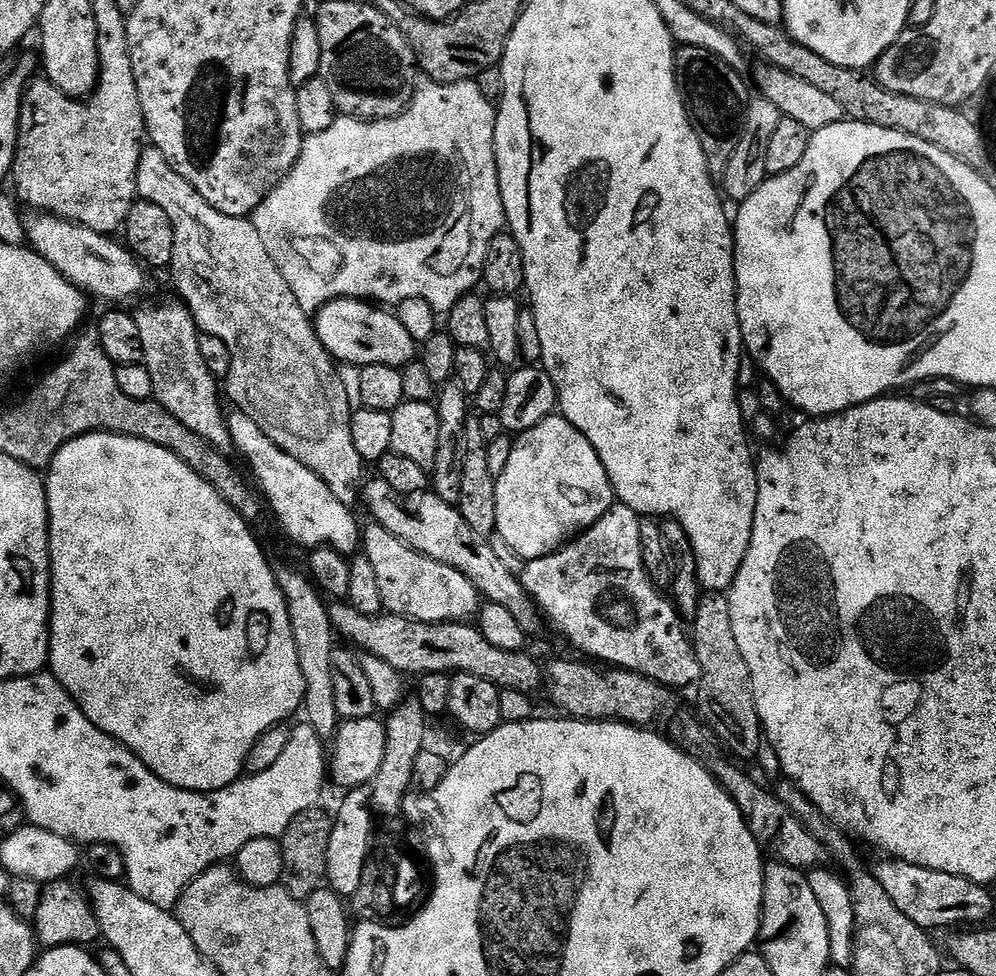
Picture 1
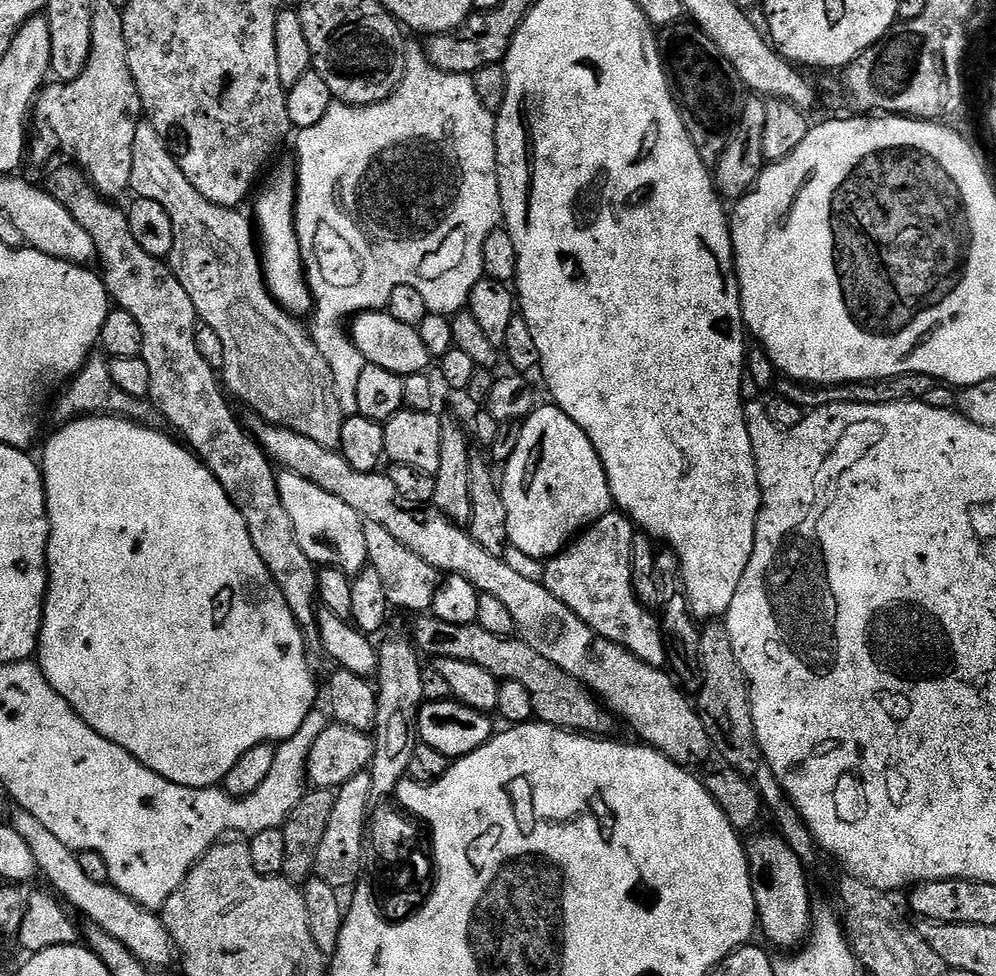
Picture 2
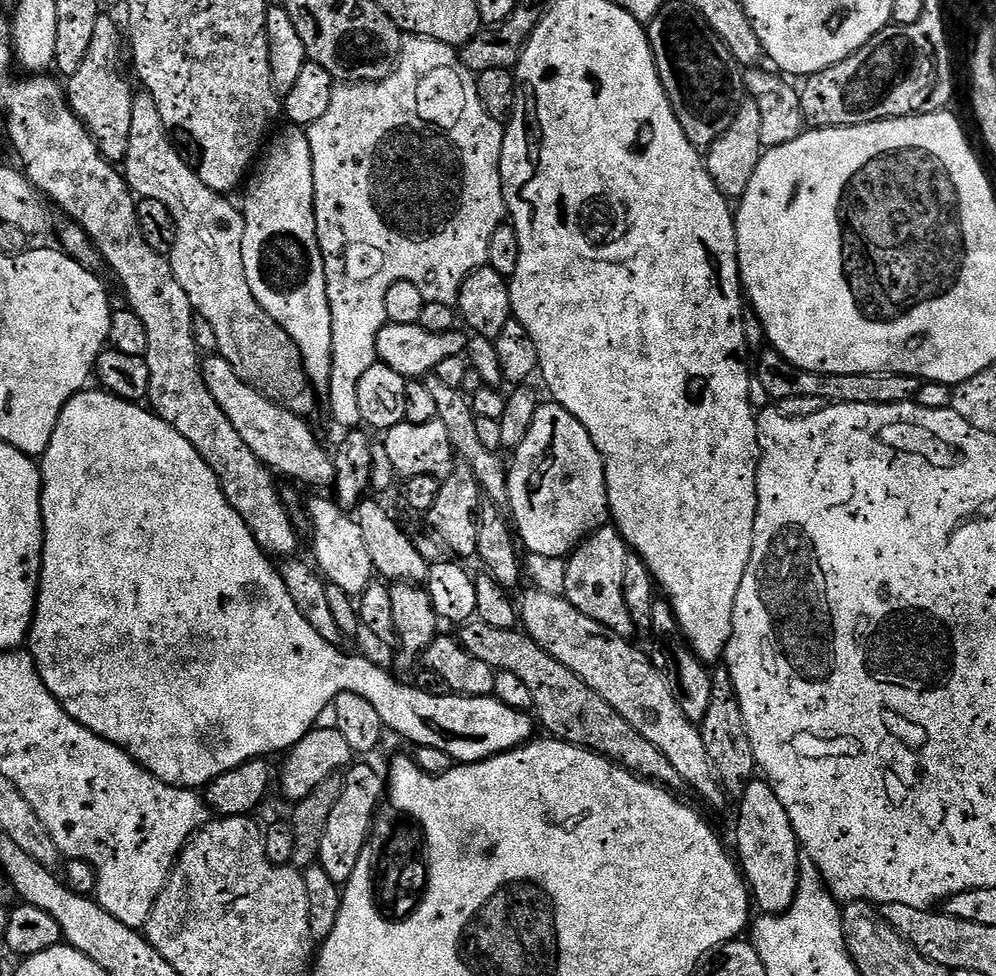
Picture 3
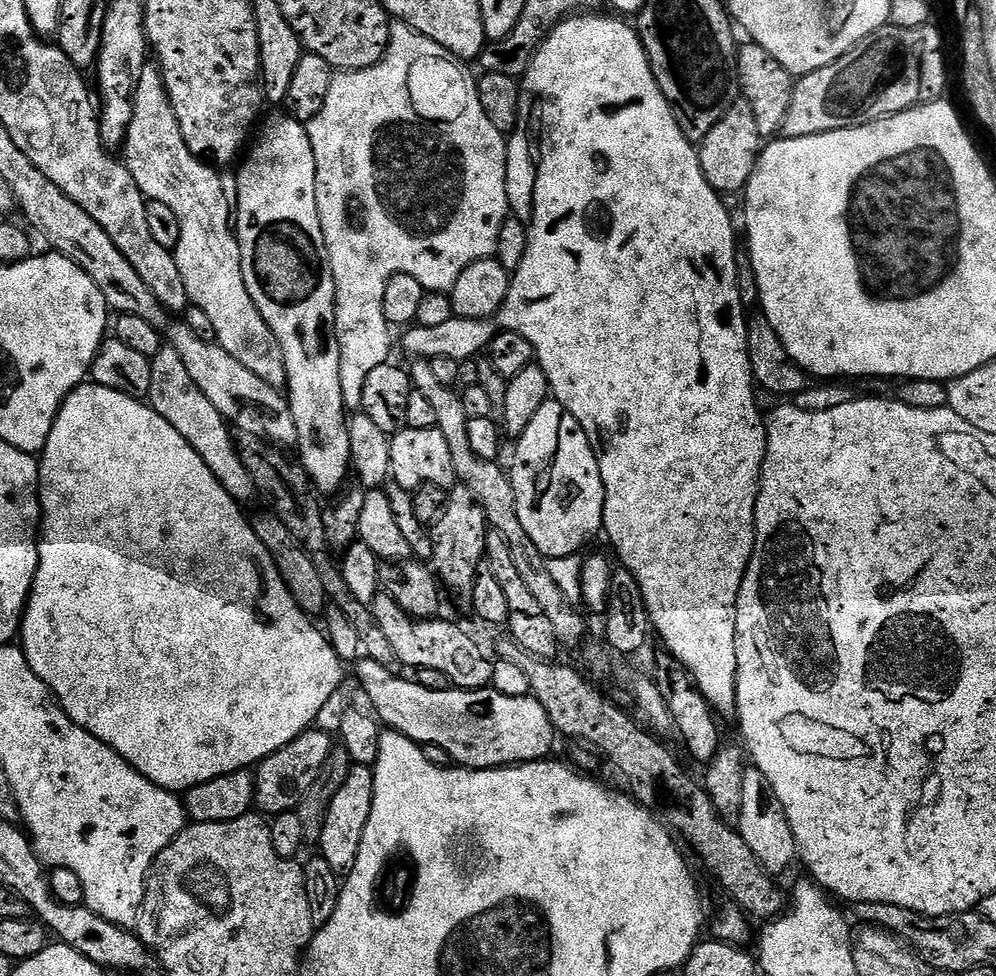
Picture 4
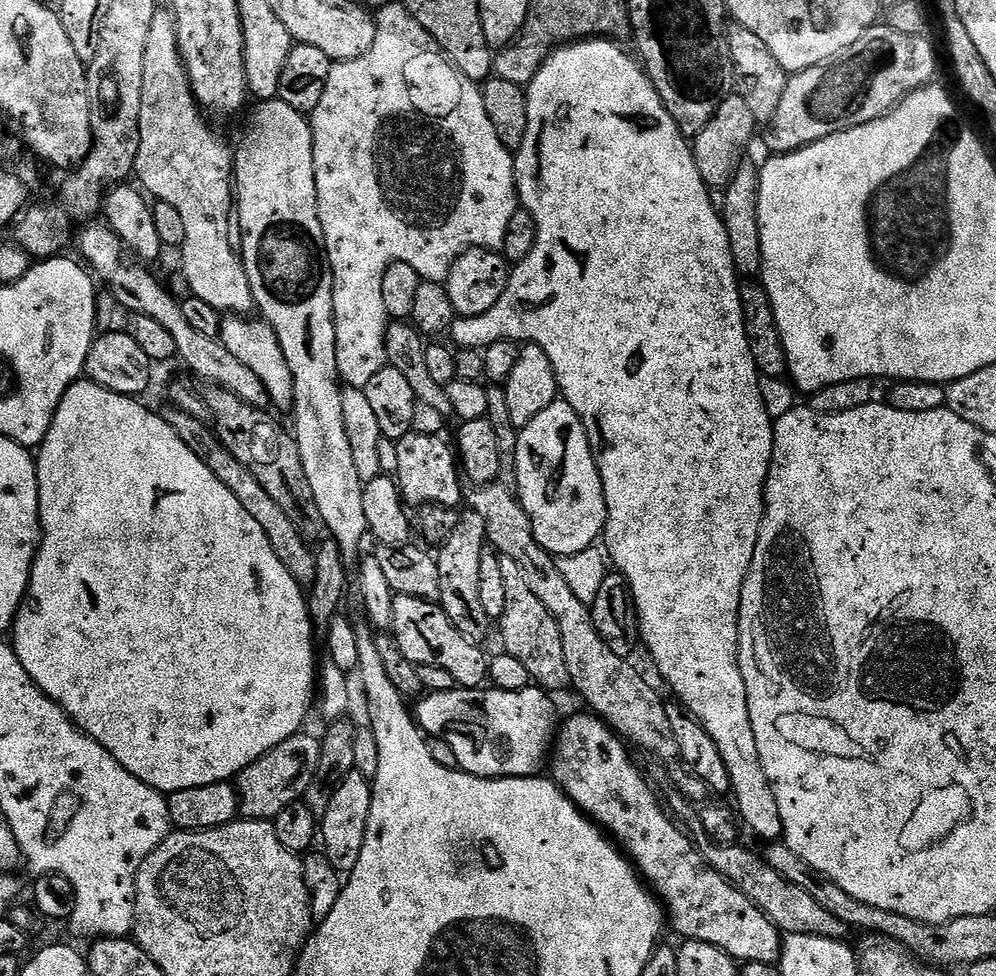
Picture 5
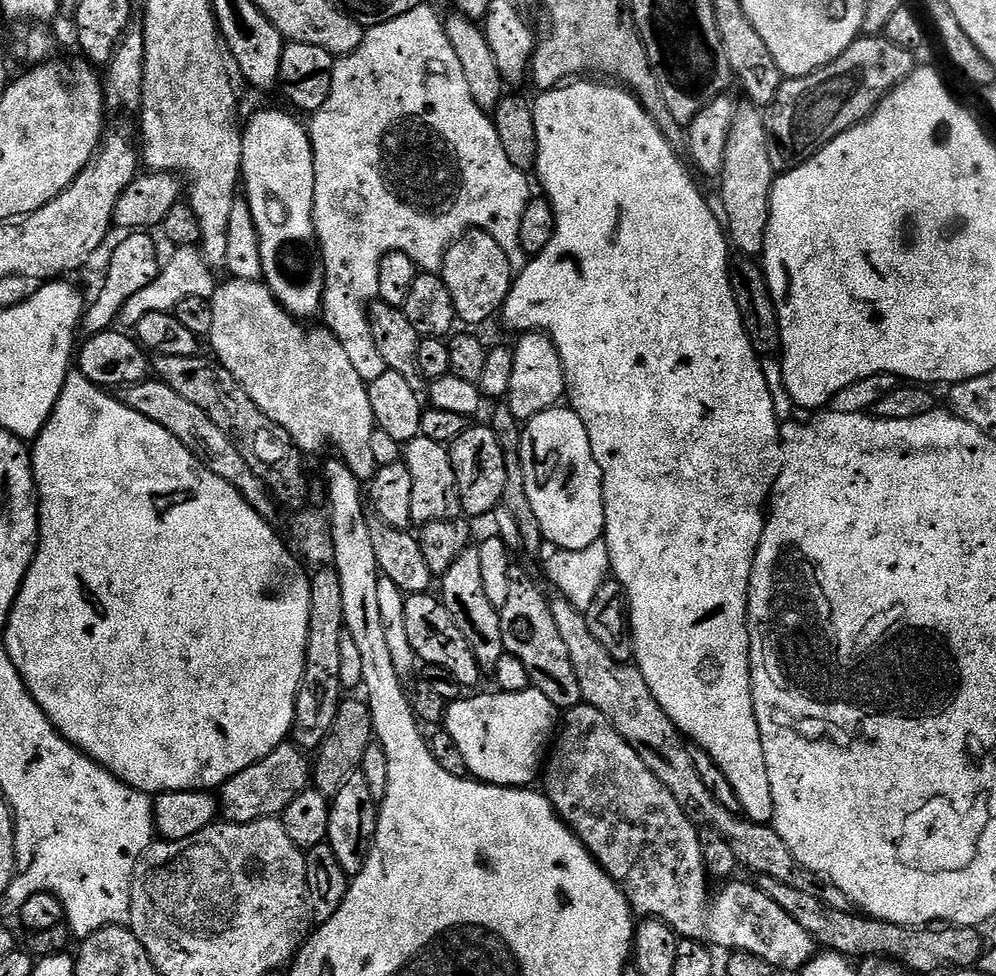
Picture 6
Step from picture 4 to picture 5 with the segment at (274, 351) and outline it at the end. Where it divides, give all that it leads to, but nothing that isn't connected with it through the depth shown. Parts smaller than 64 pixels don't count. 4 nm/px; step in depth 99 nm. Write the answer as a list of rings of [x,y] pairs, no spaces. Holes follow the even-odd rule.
[[[157,11],[154,22],[150,26],[150,35],[146,41],[146,62],[142,69],[142,118],[140,119],[140,145],[138,146],[138,158],[136,159],[135,179],[138,181],[139,187],[143,189],[149,197],[155,198],[161,204],[169,204],[174,206],[174,210],[178,210],[178,214],[182,214],[182,223],[186,226],[186,242],[182,251],[179,253],[180,260],[184,263],[184,280],[188,283],[187,291],[193,296],[202,298],[202,302],[210,302],[210,306],[214,306],[222,314],[248,314],[253,311],[252,291],[250,290],[250,278],[246,278],[246,270],[244,269],[244,261],[241,253],[233,246],[230,246],[229,225],[230,214],[234,211],[234,152],[224,140],[219,140],[212,133],[210,125],[204,121],[205,113],[196,102],[196,95],[192,92],[192,84],[188,80],[188,71],[184,68],[184,60],[180,56],[178,50],[178,34],[176,33],[176,22],[172,18],[171,11]]]

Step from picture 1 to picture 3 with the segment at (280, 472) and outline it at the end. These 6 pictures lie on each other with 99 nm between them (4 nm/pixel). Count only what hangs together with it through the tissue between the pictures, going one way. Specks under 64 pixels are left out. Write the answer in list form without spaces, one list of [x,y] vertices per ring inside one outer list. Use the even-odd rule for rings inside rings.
[[[324,494],[317,496],[320,496],[317,500],[312,500],[309,504],[307,501],[306,504],[306,520],[307,523],[312,523],[312,552],[316,555],[315,567],[328,584],[338,586],[338,590],[346,590],[348,596],[359,598],[366,590],[366,586],[370,586],[376,570],[374,562],[370,562],[370,553],[365,540],[362,539],[362,530],[358,522],[351,515],[346,514],[345,509],[341,508],[335,499],[328,497],[327,500]]]

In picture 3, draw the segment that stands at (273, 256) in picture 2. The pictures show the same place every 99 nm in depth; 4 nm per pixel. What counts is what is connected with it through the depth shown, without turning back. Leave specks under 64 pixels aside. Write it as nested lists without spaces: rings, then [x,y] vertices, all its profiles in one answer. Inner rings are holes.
[[[284,126],[276,137],[263,145],[254,171],[247,177],[244,192],[244,233],[242,234],[242,266],[246,270],[246,282],[250,282],[250,294],[274,318],[286,334],[298,346],[298,354],[304,363],[308,380],[317,393],[327,393],[332,365],[332,315],[330,298],[326,294],[326,266],[322,250],[318,246],[314,206],[314,162],[310,154],[310,142],[305,129]]]

